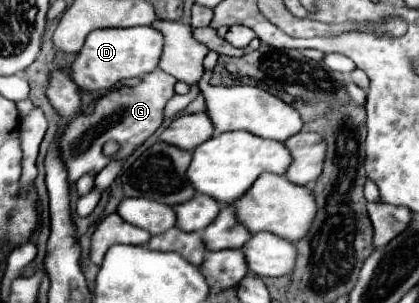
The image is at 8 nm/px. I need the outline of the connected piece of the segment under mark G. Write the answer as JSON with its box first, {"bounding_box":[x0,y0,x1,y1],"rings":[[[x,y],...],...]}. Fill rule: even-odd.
{"bounding_box":[60,69,174,183],"rings":[[[154,69],[138,85],[118,87],[98,97],[94,113],[78,115],[60,137],[62,159],[68,169],[70,183],[76,183],[84,173],[100,173],[108,165],[108,161],[124,159],[140,143],[144,143],[162,125],[162,111],[168,99],[174,95],[174,83],[174,77],[160,69]],[[106,141],[116,141],[120,145],[118,153],[114,153],[112,157],[102,153]]]}

